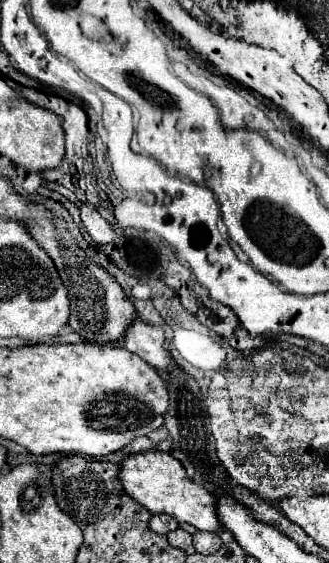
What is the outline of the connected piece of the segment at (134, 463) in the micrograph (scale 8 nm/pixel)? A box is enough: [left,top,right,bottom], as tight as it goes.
[119,449,223,531]

